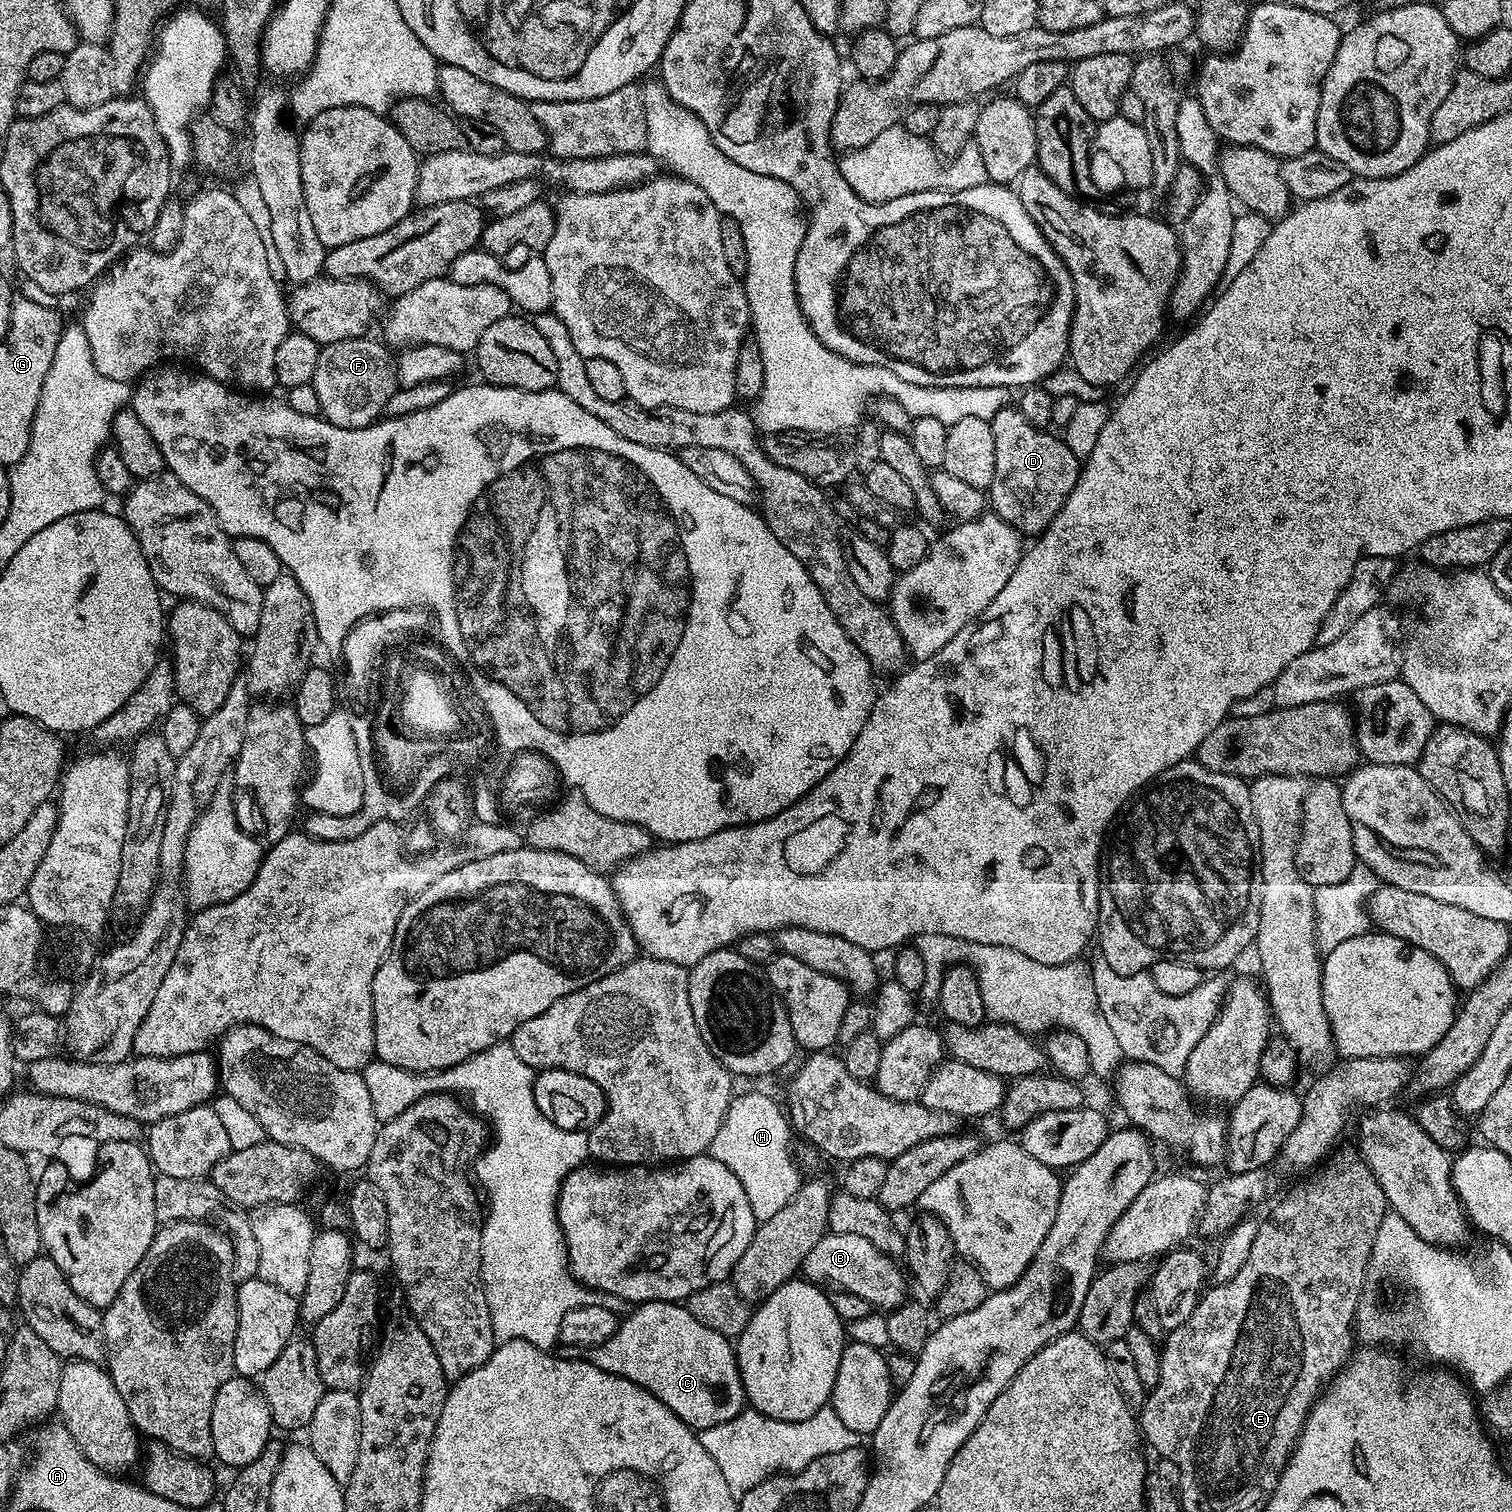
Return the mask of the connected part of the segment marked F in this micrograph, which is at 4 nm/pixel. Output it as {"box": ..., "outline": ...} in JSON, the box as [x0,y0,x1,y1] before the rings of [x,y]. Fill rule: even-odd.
{"box":[314,339,398,428],"outline":[[[379,339],[343,340],[333,344],[323,345],[318,354],[318,366],[314,366],[314,394],[318,394],[320,416],[339,428],[365,428],[368,424],[375,424],[381,419],[386,402],[390,402],[390,394],[394,394],[398,387],[396,382],[396,356],[389,345]]]}

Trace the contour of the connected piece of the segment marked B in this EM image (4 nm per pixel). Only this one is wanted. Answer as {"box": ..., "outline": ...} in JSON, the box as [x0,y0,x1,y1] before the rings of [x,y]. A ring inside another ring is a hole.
{"box":[801,1232,908,1312],"outline":[[[828,1232],[803,1260],[801,1273],[811,1283],[832,1284],[831,1287],[865,1298],[875,1309],[889,1312],[907,1299],[908,1280],[905,1271],[899,1267],[901,1265],[893,1257],[880,1252],[862,1236]]]}

